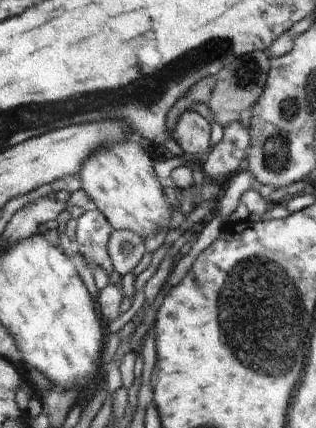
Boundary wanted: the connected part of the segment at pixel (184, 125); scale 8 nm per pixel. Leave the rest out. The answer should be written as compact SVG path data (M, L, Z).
M186 110L179 117L173 129L173 137L185 154L202 157L209 153L211 145L211 124L206 118L193 110Z

